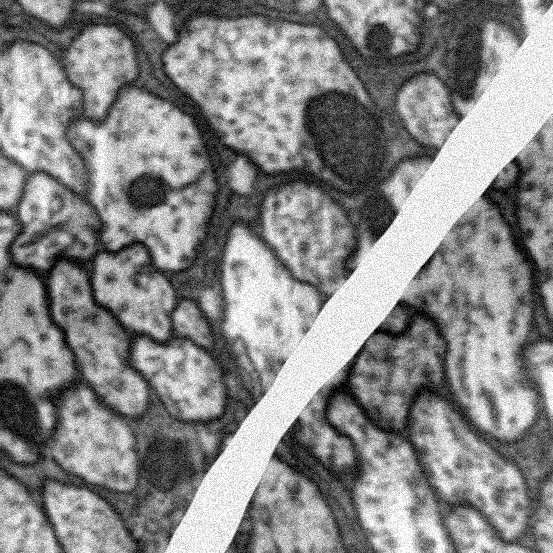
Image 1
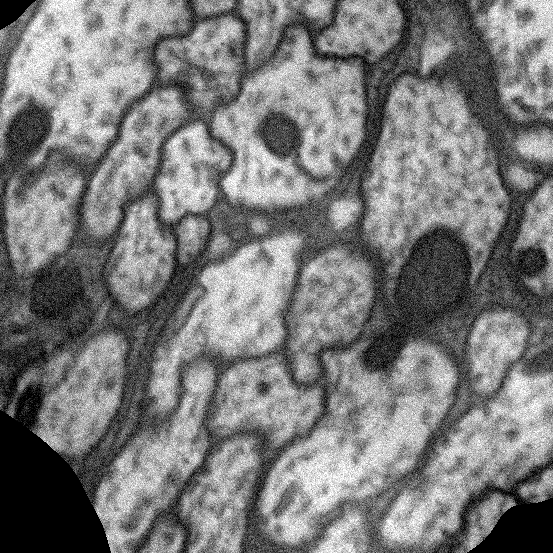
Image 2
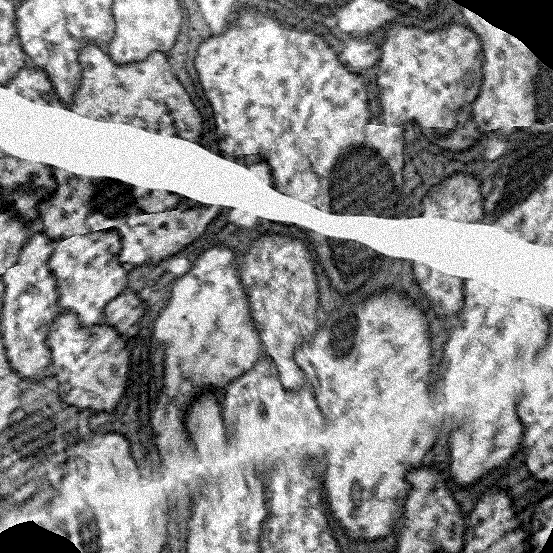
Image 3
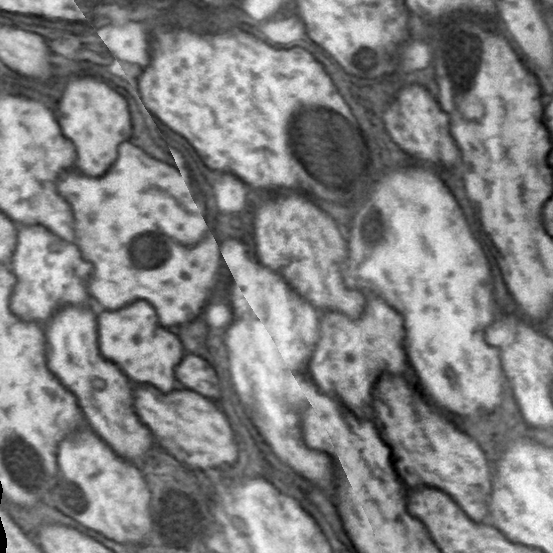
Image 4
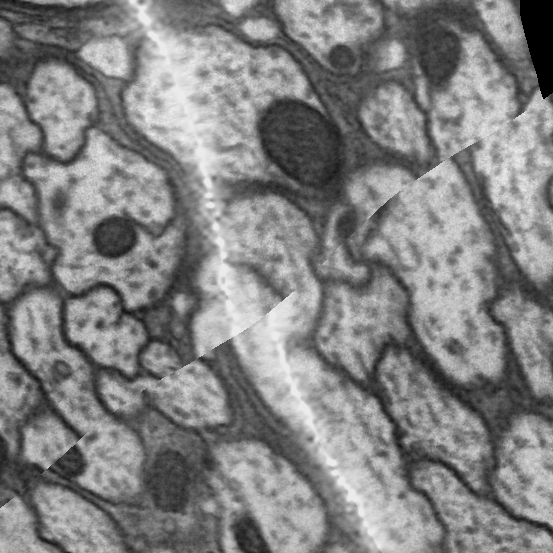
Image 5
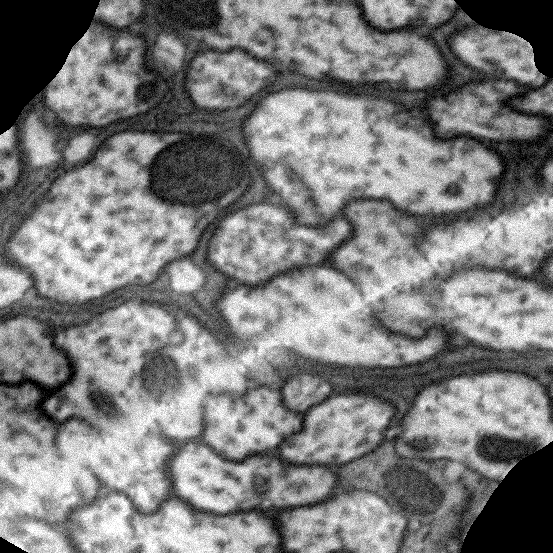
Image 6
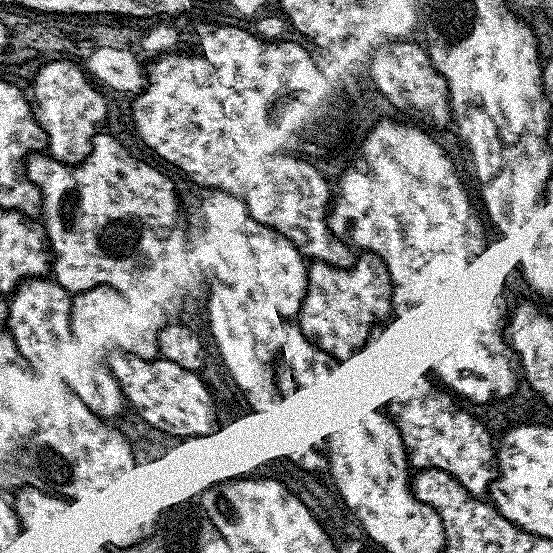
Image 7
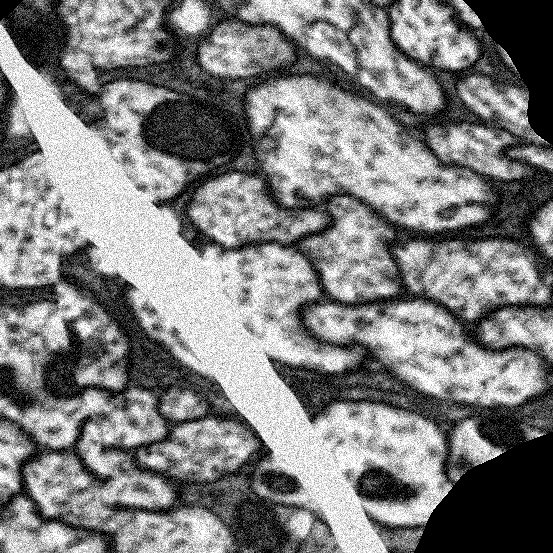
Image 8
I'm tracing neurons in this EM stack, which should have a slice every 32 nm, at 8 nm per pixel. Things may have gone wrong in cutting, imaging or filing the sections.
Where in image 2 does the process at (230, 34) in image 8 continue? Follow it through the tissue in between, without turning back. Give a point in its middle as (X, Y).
(499, 338)

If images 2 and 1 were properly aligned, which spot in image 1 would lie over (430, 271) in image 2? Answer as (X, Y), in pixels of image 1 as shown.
(336, 130)

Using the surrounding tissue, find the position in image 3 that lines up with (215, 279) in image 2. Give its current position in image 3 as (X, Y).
(170, 328)

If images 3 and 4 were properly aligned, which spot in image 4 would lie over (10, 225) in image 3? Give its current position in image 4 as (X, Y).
(76, 322)

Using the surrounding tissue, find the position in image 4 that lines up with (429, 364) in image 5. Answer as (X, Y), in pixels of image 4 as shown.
(423, 388)

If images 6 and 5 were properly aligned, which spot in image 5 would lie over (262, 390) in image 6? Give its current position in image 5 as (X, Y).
(139, 323)

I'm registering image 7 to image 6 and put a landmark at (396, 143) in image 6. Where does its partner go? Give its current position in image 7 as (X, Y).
(452, 269)

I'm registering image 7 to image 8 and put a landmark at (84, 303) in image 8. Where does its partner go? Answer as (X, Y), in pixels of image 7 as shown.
(168, 222)

